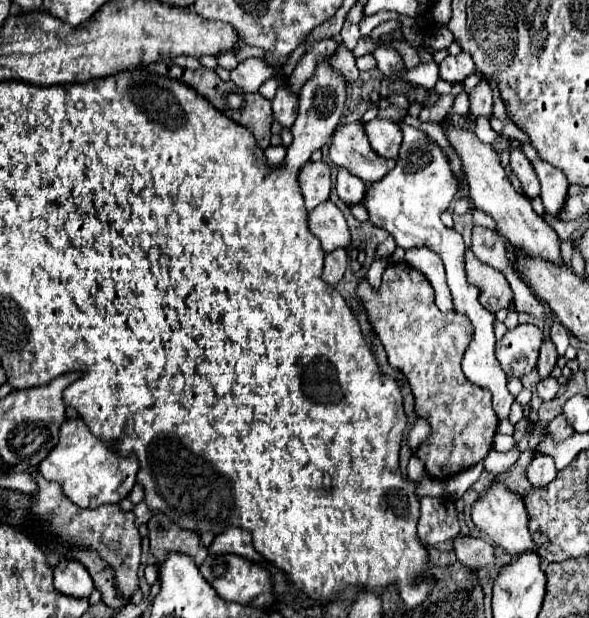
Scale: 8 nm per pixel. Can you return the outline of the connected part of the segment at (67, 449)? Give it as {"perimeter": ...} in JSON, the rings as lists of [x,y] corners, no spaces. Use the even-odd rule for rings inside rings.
{"perimeter":[[[69,418],[61,426],[61,440],[51,454],[41,462],[41,474],[47,480],[57,480],[63,486],[65,496],[79,508],[95,508],[107,502],[121,502],[135,486],[135,474],[139,460],[131,456],[113,454],[113,450],[99,440],[83,418]]]}

